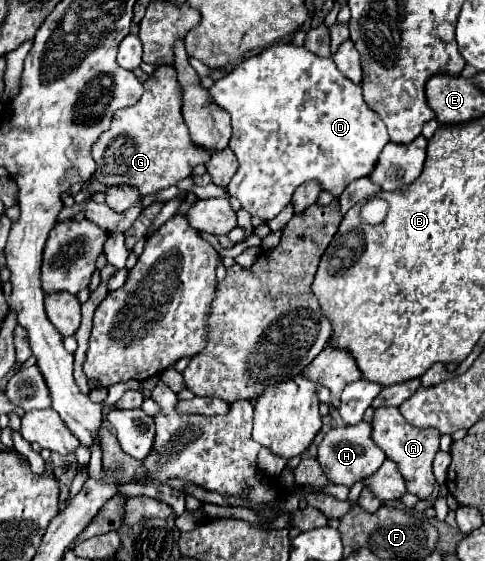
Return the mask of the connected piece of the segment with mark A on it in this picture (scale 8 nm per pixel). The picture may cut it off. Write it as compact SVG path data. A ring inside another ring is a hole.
M378 408L372 420L372 440L376 446L386 454L388 460L398 464L398 470L404 476L406 490L420 500L426 500L434 490L434 474L432 474L432 460L438 452L440 432L436 428L416 428L404 420L398 408Z

